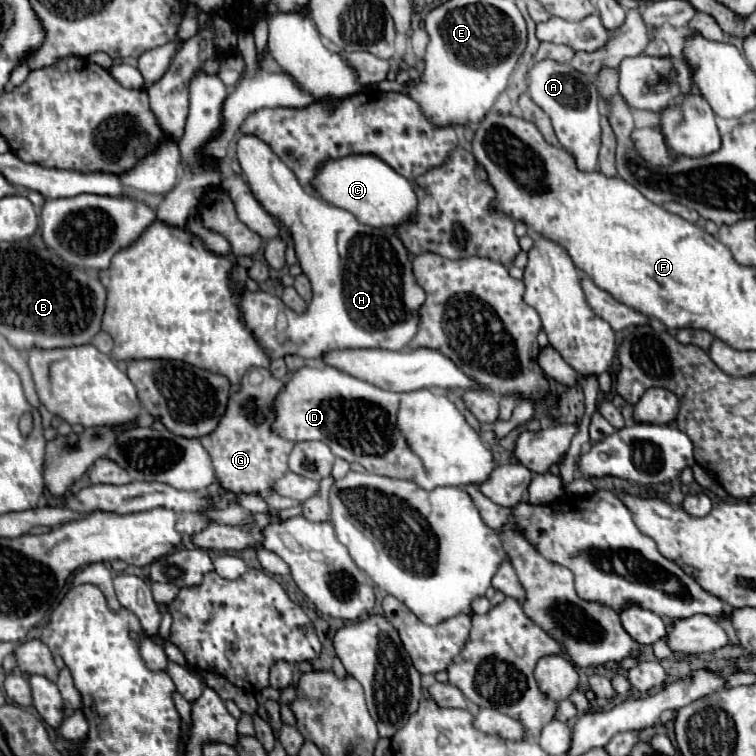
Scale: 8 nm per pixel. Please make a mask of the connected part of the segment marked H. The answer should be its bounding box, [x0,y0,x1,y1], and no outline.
[237,135,425,359]

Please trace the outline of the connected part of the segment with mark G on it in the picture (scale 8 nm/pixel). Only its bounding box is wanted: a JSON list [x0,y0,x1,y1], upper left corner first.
[201,367,299,509]

